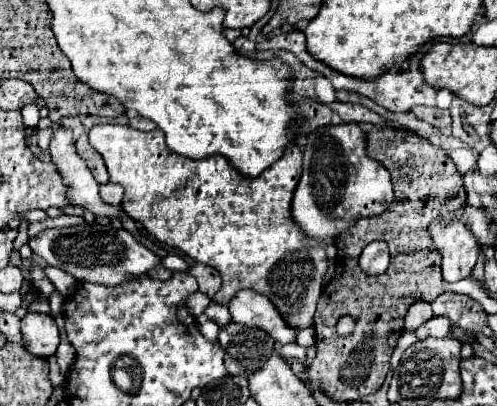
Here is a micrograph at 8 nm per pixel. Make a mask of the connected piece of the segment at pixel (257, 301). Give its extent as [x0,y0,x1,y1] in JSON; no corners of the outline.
[228,292,298,344]

